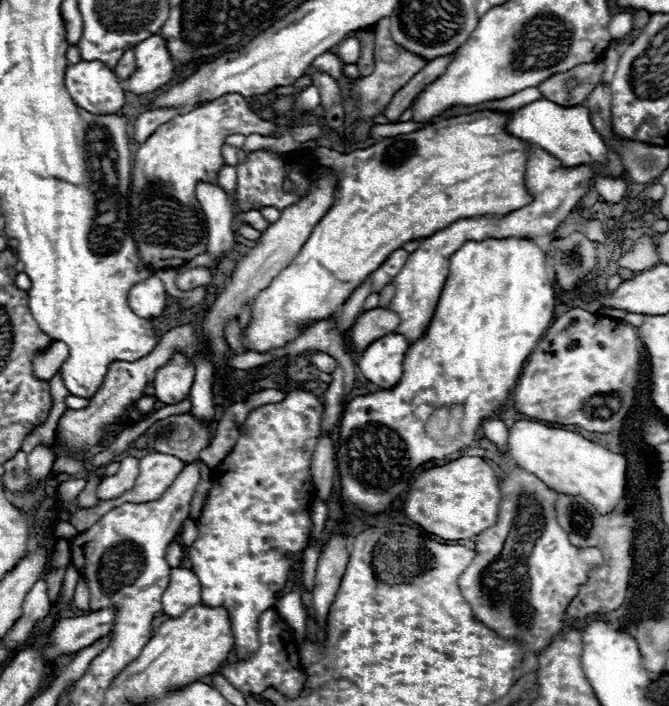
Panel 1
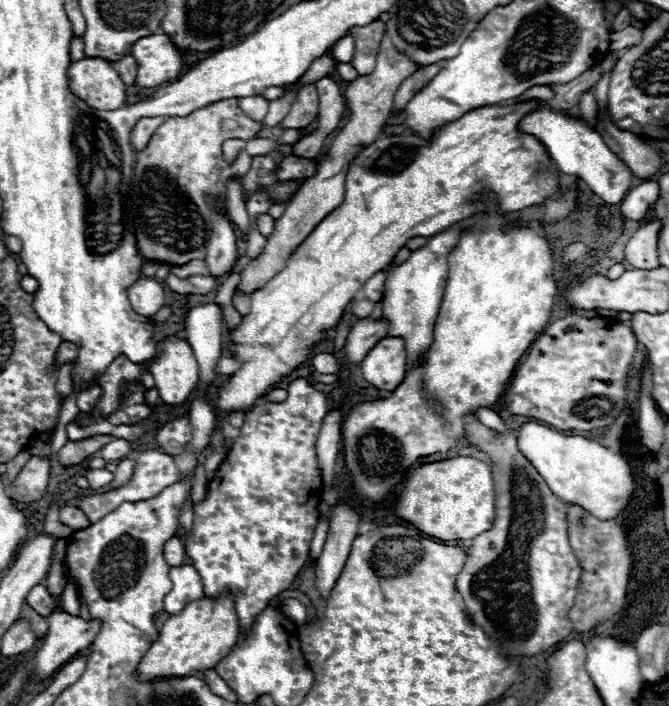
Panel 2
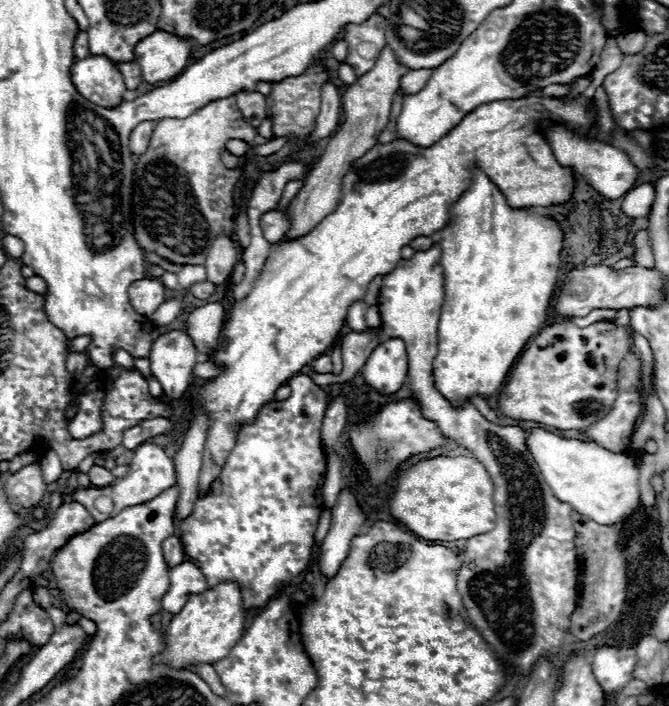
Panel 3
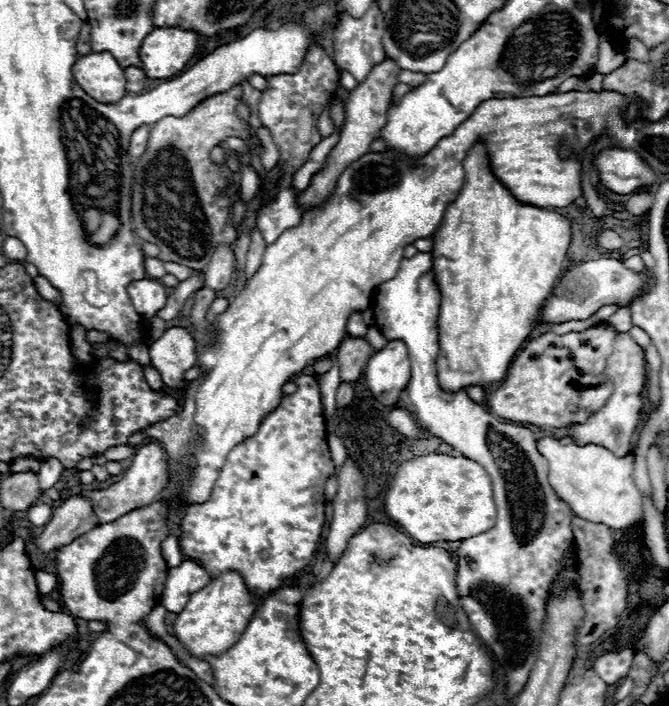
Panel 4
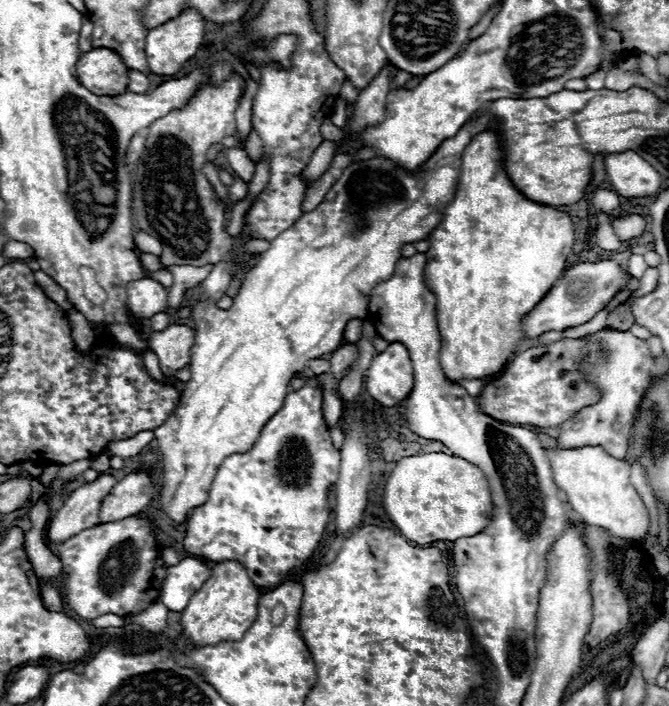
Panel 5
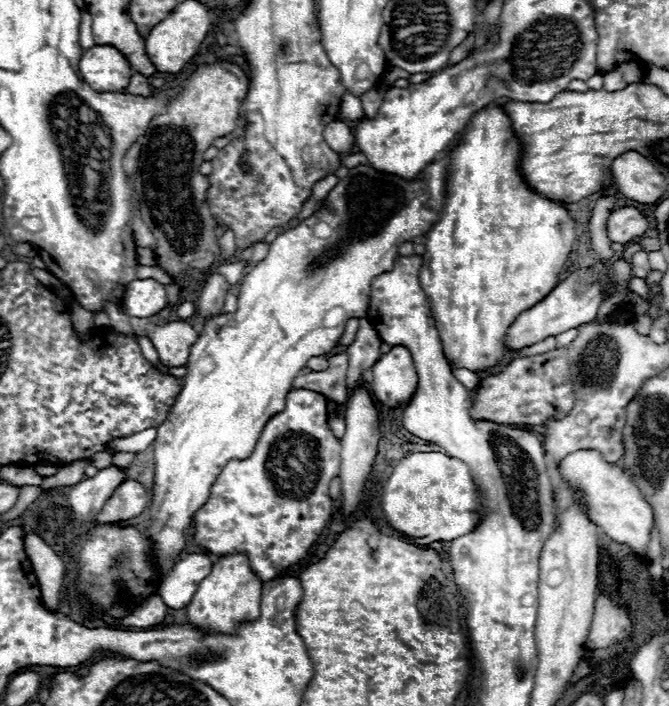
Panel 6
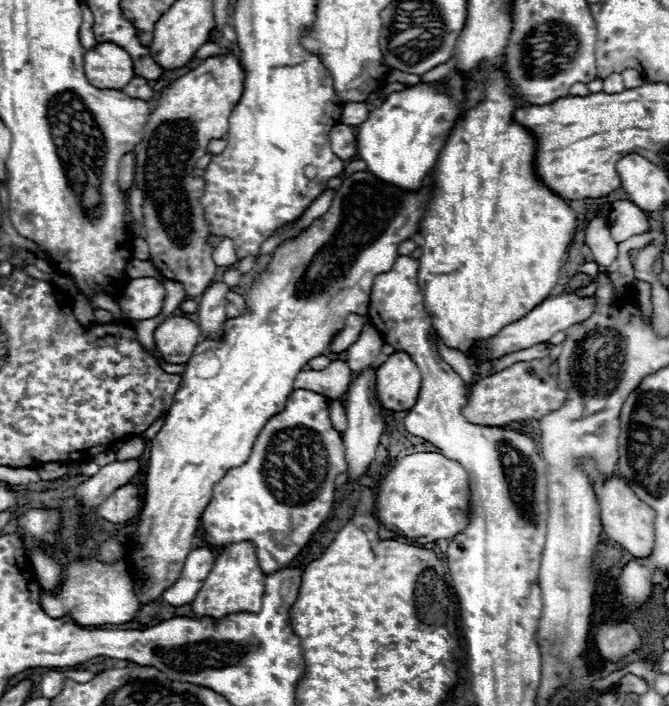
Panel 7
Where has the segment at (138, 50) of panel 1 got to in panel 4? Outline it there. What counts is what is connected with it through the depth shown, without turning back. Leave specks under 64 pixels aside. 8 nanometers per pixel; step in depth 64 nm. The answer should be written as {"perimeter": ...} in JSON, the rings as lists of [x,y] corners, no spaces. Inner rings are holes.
{"perimeter":[[[154,28],[140,48],[140,60],[148,78],[170,78],[194,56],[198,46],[196,30]]]}

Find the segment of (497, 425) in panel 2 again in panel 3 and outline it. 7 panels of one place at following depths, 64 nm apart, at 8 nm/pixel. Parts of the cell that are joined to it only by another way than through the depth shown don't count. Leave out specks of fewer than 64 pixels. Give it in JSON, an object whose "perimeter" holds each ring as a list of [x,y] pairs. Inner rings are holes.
{"perimeter":[[[474,394],[472,396],[472,404],[490,420],[490,422],[494,422],[494,424],[500,424],[500,420],[498,420],[498,416],[496,416],[496,412],[488,406],[488,400],[484,398],[484,396],[480,396],[480,394]]]}

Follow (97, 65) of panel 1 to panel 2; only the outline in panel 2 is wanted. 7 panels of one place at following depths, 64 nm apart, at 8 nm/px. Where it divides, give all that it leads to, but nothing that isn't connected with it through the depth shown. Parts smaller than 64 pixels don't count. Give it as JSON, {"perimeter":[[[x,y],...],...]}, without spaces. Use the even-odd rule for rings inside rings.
{"perimeter":[[[84,58],[68,68],[70,88],[80,100],[100,110],[116,110],[126,100],[126,86],[108,60]]]}

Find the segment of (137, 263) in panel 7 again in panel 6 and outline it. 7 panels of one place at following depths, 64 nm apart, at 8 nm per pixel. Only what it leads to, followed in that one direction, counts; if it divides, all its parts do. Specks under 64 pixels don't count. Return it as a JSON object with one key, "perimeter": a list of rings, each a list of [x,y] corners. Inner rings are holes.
{"perimeter":[[[138,264],[136,276],[138,278],[154,278],[154,280],[160,280],[160,284],[170,284],[172,282],[172,278],[164,270],[160,270],[158,266],[142,266],[142,264]]]}

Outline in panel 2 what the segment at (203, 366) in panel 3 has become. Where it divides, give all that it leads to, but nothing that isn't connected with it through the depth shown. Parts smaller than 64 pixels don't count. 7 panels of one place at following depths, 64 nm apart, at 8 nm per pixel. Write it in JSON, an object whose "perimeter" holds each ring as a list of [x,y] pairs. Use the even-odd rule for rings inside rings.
{"perimeter":[[[222,356],[222,358],[218,360],[214,372],[216,372],[216,376],[220,376],[220,374],[226,374],[226,376],[228,376],[228,374],[236,372],[236,368],[240,368],[240,364],[238,364],[234,358],[226,358],[226,356]]]}

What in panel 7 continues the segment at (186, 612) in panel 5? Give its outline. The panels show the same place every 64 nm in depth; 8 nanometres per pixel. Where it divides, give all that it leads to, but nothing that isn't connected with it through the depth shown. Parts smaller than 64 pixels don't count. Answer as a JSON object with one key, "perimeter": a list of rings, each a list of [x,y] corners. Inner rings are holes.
{"perimeter":[[[236,542],[228,544],[218,552],[216,564],[210,570],[204,586],[200,588],[198,596],[192,602],[192,610],[196,616],[226,616],[228,612],[258,612],[260,600],[264,594],[264,572],[258,564],[256,548],[252,542]]]}

